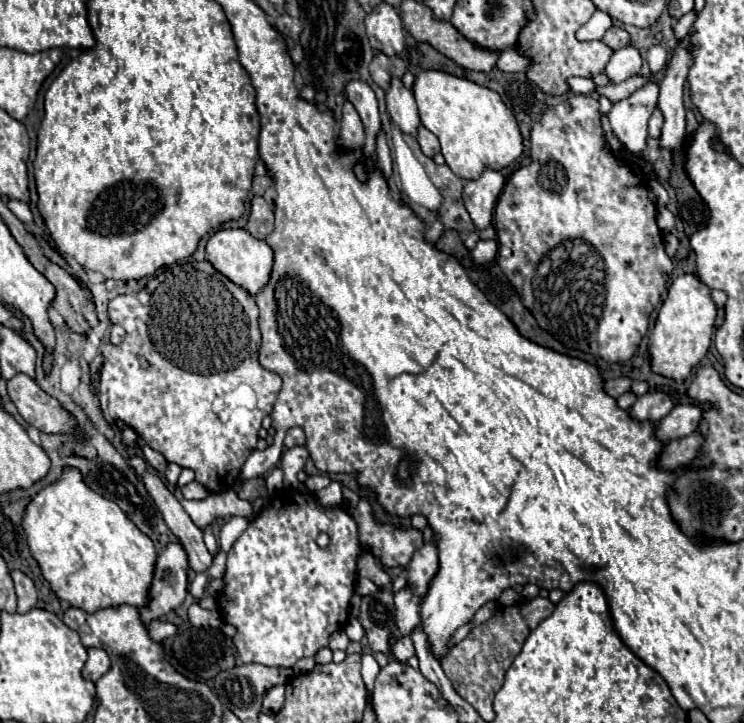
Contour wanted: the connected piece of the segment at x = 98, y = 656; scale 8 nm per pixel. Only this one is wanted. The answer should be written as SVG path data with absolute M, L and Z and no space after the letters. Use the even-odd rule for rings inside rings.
M88 649L88 661L84 663L82 677L96 683L110 669L110 659L104 649Z

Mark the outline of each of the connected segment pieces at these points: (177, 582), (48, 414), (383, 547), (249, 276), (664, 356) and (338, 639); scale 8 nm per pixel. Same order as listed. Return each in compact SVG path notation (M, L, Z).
M180 543L164 547L154 565L154 577L148 589L148 603L140 607L140 619L146 627L182 605L188 589L186 571L188 557Z
M16 373L12 379L6 381L8 397L16 405L18 413L32 421L36 429L44 433L60 433L60 431L72 431L78 433L76 421L62 409L62 405L48 397L32 377L24 373Z
M360 499L354 509L354 521L358 523L358 539L364 551L380 559L382 567L404 567L408 565L412 553L424 545L420 529L394 527L390 523L376 521L372 503Z
M220 229L220 231L216 231L206 243L206 255L208 255L208 261L222 275L226 275L238 287L246 289L250 295L260 293L270 279L272 249L266 241L254 239L246 229Z
M686 273L672 281L668 289L668 297L658 313L656 325L650 333L648 353L650 353L650 369L662 377L674 379L678 383L686 381L694 367L704 359L712 333L714 333L716 305L710 297L710 289L696 279L696 275Z
M336 631L332 637L330 637L330 643L328 643L328 647L332 649L332 651L336 651L336 649L346 649L348 647L348 643L350 643L350 639L348 639L348 635L344 633L344 631Z

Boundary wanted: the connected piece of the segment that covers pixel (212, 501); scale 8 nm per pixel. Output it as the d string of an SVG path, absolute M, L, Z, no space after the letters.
M178 485L174 487L173 494L184 507L184 511L190 515L194 525L200 527L200 529L206 527L208 523L212 523L218 517L232 517L232 515L248 517L248 515L254 515L252 505L248 501L240 499L232 489L222 491L222 493L210 493L202 501L184 499Z

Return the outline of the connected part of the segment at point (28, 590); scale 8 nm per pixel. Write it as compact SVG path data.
M10 571L10 575L14 579L14 589L16 589L16 597L18 597L18 613L26 613L28 609L36 607L34 583L22 571Z

